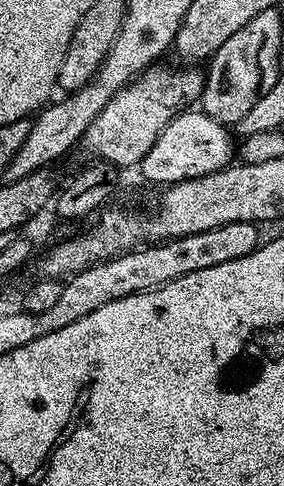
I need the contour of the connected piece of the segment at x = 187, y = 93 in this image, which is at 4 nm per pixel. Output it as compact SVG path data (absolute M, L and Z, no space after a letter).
M157 63L150 66L139 77L124 85L122 91L118 91L118 95L114 95L114 99L110 99L110 103L106 103L106 107L102 107L98 119L94 119L94 123L90 123L90 127L86 127L82 145L83 148L86 147L93 153L93 158L99 159L101 162L111 162L116 167L122 167L122 165L139 166L141 159L146 155L146 151L150 151L150 147L154 147L154 139L158 139L158 135L162 135L165 127L178 114L195 106L192 105L195 101L197 104L201 100L205 74L201 70L200 73L196 70L199 68L180 67L184 69L175 69L172 65L164 64Z

